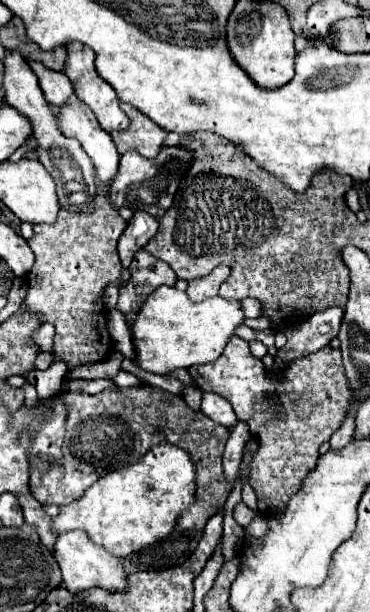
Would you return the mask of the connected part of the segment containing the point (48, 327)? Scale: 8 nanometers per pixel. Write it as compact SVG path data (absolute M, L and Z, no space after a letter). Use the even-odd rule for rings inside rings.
M40 324L34 332L32 332L32 342L42 350L42 352L50 352L52 350L52 324Z

